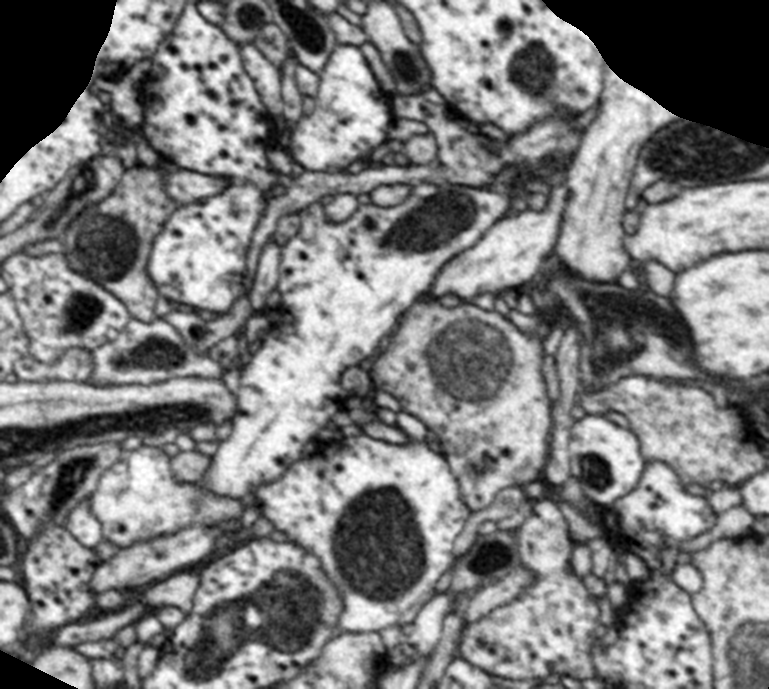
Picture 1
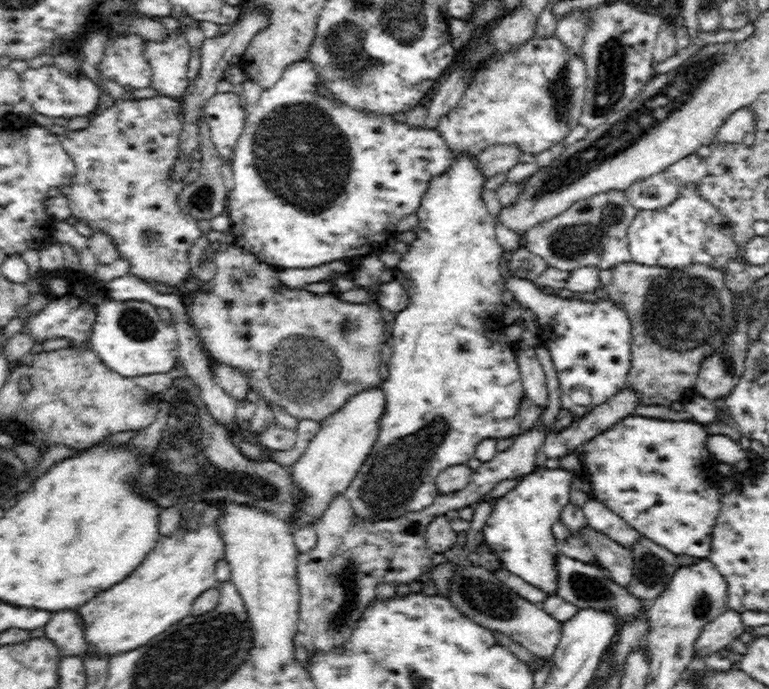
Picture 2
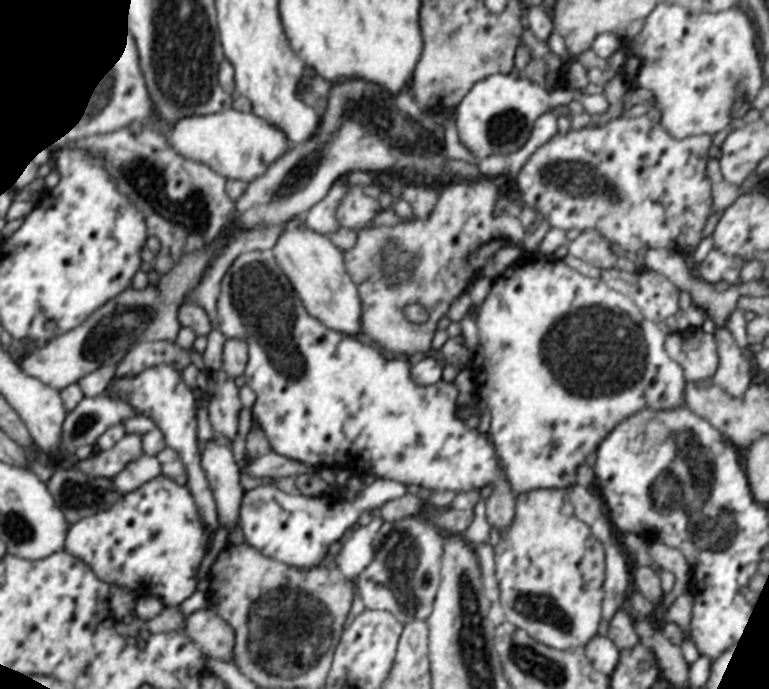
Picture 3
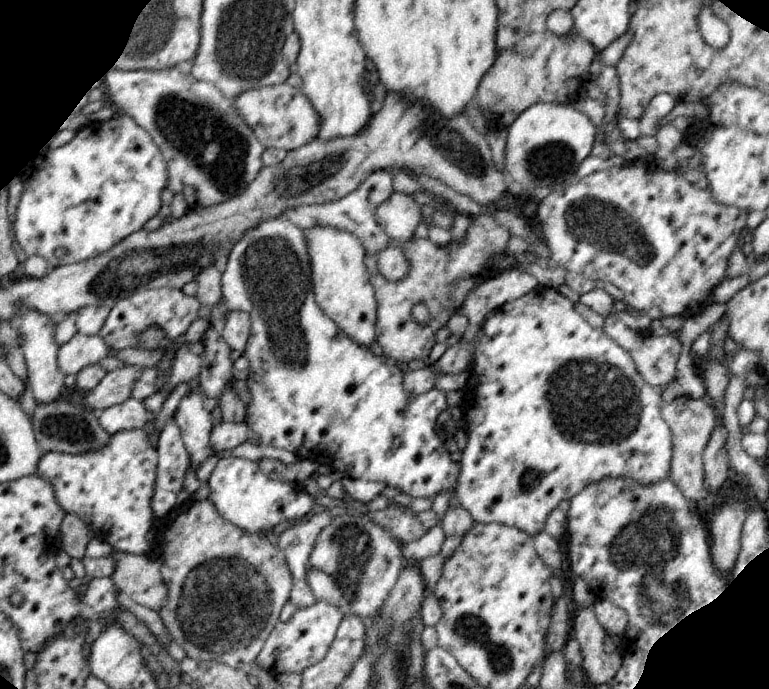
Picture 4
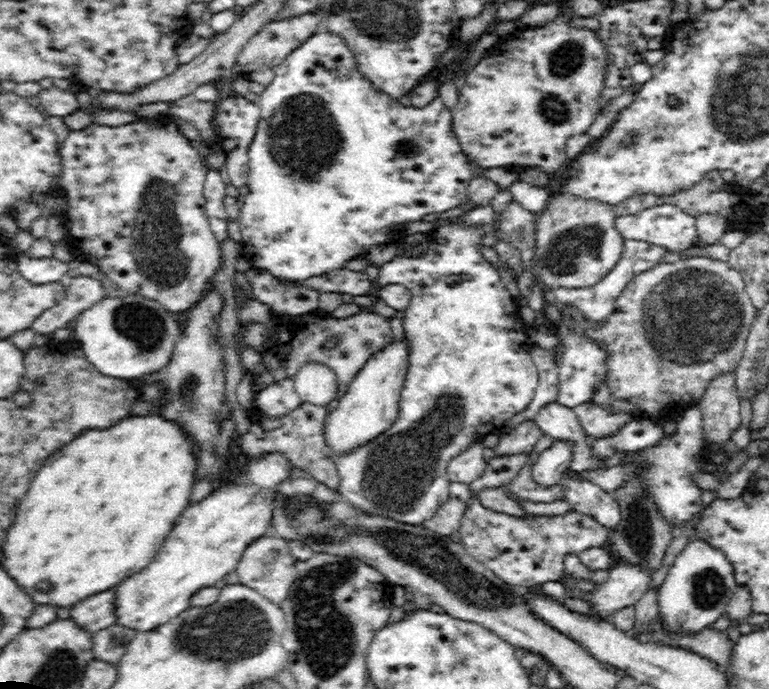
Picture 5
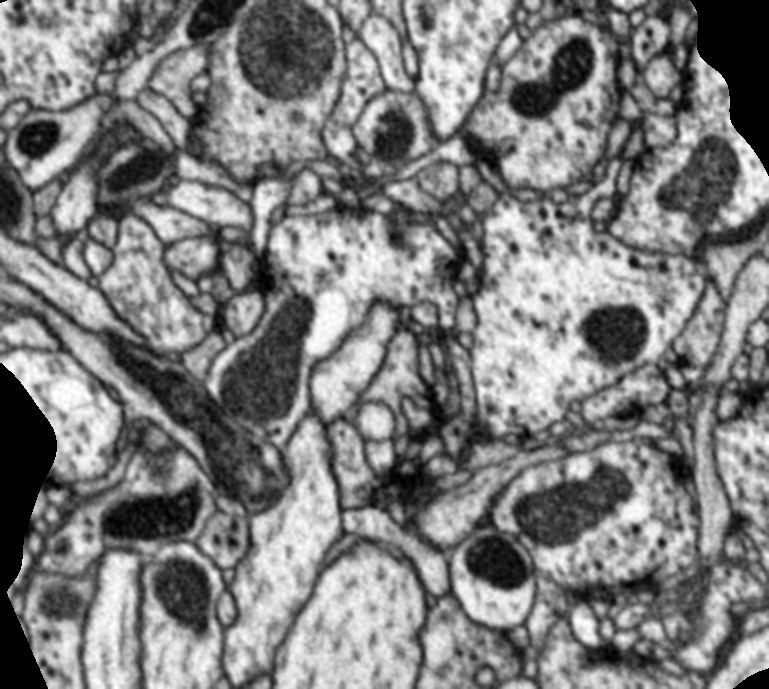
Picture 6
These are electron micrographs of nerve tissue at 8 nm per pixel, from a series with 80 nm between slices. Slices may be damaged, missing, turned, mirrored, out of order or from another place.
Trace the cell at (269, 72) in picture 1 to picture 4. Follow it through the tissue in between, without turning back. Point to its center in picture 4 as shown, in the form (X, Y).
(131, 415)

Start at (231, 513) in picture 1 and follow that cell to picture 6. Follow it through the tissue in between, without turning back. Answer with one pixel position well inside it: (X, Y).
(544, 127)

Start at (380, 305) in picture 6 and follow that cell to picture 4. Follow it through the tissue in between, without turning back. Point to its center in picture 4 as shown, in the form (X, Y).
(343, 292)

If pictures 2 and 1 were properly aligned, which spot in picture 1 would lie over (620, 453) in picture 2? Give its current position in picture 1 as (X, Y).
(222, 142)

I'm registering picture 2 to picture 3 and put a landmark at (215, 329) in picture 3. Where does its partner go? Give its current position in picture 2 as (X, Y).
(440, 505)

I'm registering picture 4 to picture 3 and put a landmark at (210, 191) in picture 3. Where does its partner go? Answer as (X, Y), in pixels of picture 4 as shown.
(248, 156)

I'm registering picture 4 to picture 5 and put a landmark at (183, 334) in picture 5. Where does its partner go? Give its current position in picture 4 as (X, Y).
(515, 190)

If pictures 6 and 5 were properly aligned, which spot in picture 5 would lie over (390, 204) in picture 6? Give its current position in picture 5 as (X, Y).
(511, 283)

